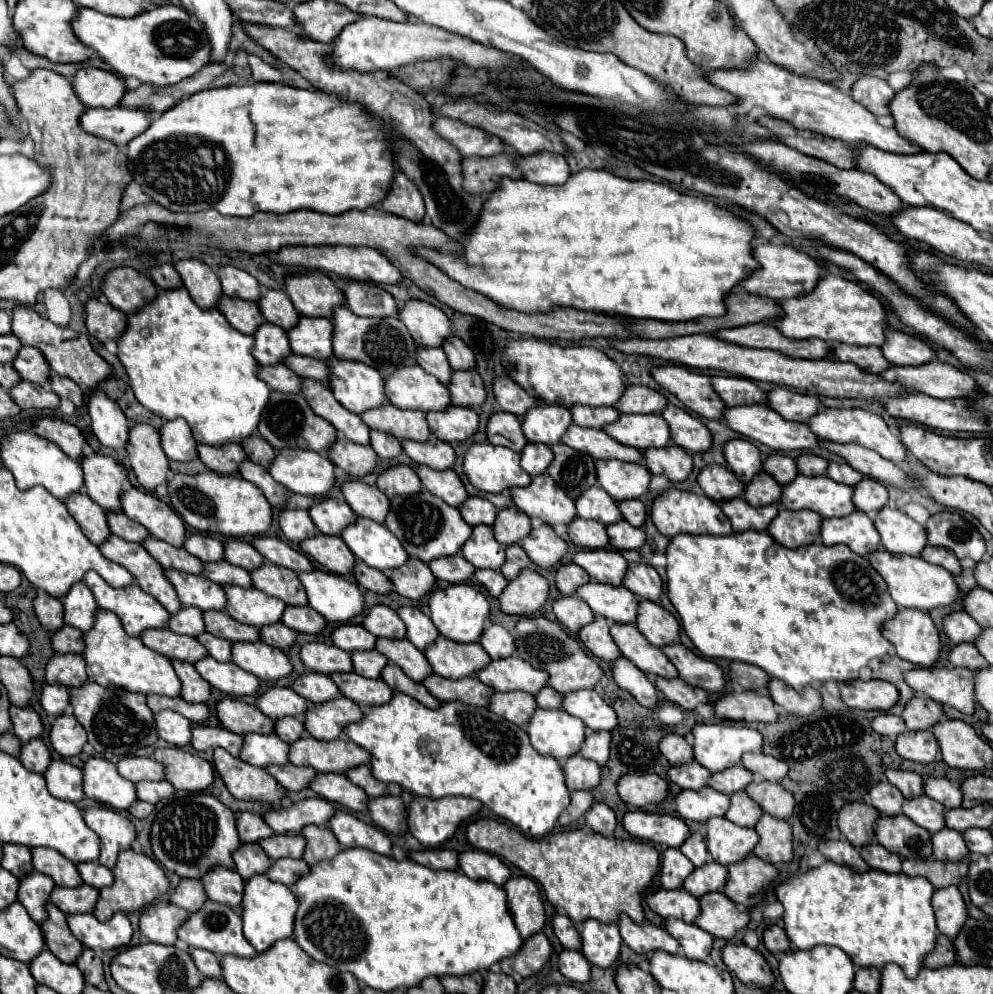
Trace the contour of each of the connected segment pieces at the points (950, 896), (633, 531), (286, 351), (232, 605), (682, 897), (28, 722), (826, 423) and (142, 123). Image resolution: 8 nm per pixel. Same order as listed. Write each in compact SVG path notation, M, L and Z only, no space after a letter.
M956 886L934 890L932 906L934 906L934 914L936 914L938 932L948 936L950 940L954 940L956 934L960 934L964 922L968 920L968 908L962 900L960 890Z
M620 520L606 528L610 546L616 550L638 550L646 544L646 534L642 528L634 528L628 522Z
M264 324L258 328L254 334L254 358L258 360L260 366L276 366L282 364L284 358L292 354L292 348L288 346L288 334L274 324Z
M224 586L224 592L228 596L228 608L226 612L248 626L264 628L280 622L286 602L280 598L272 598L256 588L240 588L240 586Z
M656 890L646 896L648 906L660 914L662 918L678 918L684 922L694 924L700 916L698 898L688 894L686 890Z
M12 706L10 708L10 716L12 716L14 734L20 738L20 742L30 742L32 738L40 738L42 736L44 724L42 724L40 716L34 710Z
M822 408L814 418L808 420L808 426L812 428L814 434L818 434L822 440L836 442L836 444L858 444L868 450L878 452L882 458L888 458L890 462L896 462L900 466L906 464L908 458L908 448L900 442L896 434L890 432L888 424L882 420L882 416L854 408L854 410L844 410L844 408Z
M114 106L110 110L88 108L80 116L80 126L100 140L128 144L150 126L150 120L144 110L126 110L120 106Z

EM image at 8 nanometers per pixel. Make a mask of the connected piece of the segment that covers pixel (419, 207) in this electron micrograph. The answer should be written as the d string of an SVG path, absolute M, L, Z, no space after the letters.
M400 170L394 172L394 180L392 186L386 194L386 198L380 202L380 206L396 216L420 222L424 218L424 200L422 194L418 192L416 184L402 174Z

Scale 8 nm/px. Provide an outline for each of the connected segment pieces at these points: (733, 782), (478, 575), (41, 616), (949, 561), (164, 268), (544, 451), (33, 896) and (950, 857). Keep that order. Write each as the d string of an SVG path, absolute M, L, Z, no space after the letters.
M734 766L720 774L712 774L708 786L730 796L734 792L744 792L744 786L748 786L748 782L754 782L754 780L756 778L750 770L744 770L744 766Z
M476 570L474 576L470 578L470 582L478 582L480 586L484 586L488 590L490 596L498 598L504 592L504 586L508 584L508 580L504 578L504 574L500 574L498 570Z
M38 592L36 600L34 600L34 612L36 612L40 624L50 632L56 632L64 626L62 602L46 592Z
M928 546L924 548L924 552L920 554L920 558L924 558L926 562L930 564L938 564L946 570L950 570L954 576L962 574L962 566L960 566L960 560L946 548L938 548L938 546Z
M172 264L154 266L150 270L150 274L160 290L176 290L182 286L182 278L180 278L180 274L176 274L176 268Z
M526 444L526 448L522 450L522 468L530 474L530 476L540 476L548 470L548 466L552 464L552 450L550 446L542 446L542 444Z
M32 872L28 876L24 876L20 880L20 888L18 888L18 902L24 904L24 908L28 910L30 918L34 922L44 922L44 918L48 916L48 912L44 910L46 902L50 900L50 892L56 884L52 882L52 878L40 874L40 872Z
M944 828L932 836L932 848L934 848L934 858L942 862L960 862L970 854L964 836L950 828Z

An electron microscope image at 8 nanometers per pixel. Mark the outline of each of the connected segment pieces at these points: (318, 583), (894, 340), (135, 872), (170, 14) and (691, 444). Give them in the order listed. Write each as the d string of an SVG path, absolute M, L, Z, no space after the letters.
M302 572L298 574L306 588L308 604L330 622L350 622L364 612L364 596L356 584L332 572Z
M884 330L884 358L896 366L918 366L934 360L934 350L920 338L906 332Z
M124 850L118 856L118 864L114 866L114 884L110 888L102 888L100 890L100 902L96 904L94 916L100 922L108 922L112 918L112 914L116 912L138 912L150 904L154 904L158 898L166 896L170 890L170 880L164 874L164 870L146 854L142 852L134 852L134 850Z
M164 4L156 6L152 10L146 10L138 16L132 18L116 18L102 14L92 8L78 8L74 20L72 20L72 30L76 38L92 48L94 52L100 54L100 58L122 78L136 78L142 84L152 84L152 86L170 86L176 84L192 74L196 74L204 64L210 60L210 42L202 26L198 24L196 18L192 18L184 8L178 8L174 4Z
M668 404L662 412L662 418L670 426L670 436L674 444L682 446L690 452L708 452L712 448L712 434L710 430L694 416L690 416L686 410Z

